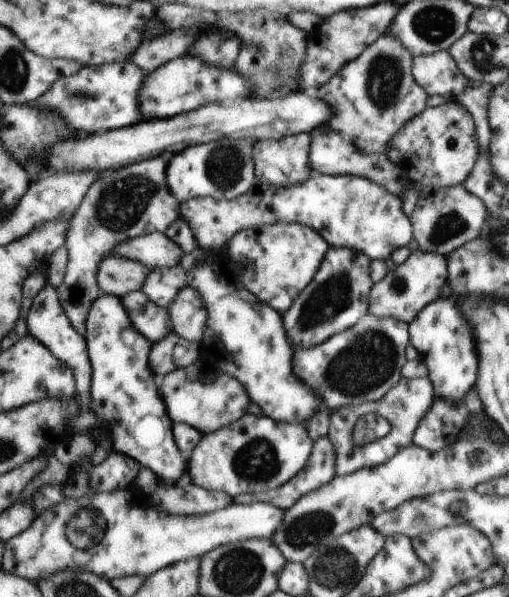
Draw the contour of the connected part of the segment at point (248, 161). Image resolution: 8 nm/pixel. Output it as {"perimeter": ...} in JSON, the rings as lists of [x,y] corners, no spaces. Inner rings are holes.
{"perimeter":[[[220,140],[198,144],[173,154],[169,160],[168,183],[178,201],[190,201],[200,197],[231,200],[248,193],[257,183],[254,162],[254,140]]]}

